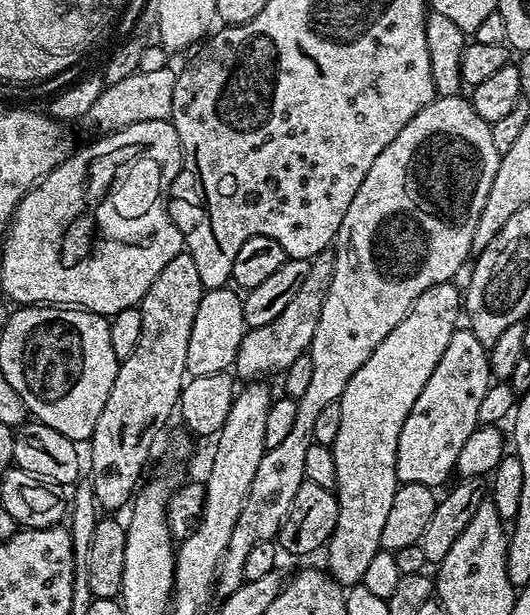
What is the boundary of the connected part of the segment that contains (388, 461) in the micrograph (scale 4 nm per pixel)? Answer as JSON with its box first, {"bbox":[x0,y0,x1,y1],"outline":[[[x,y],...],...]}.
{"bbox":[325,281,463,588],"outline":[[[451,281],[441,282],[432,288],[428,288],[428,292],[421,294],[412,304],[412,308],[406,313],[404,320],[400,320],[400,324],[396,324],[396,328],[392,328],[392,332],[388,332],[388,336],[384,336],[384,340],[380,340],[380,344],[376,344],[376,352],[372,352],[372,356],[368,356],[368,360],[364,360],[364,364],[360,364],[360,368],[356,368],[356,372],[348,380],[348,384],[344,388],[342,397],[338,399],[340,404],[340,433],[337,434],[332,447],[336,472],[335,487],[338,496],[338,523],[328,543],[330,555],[326,558],[327,567],[325,566],[325,569],[330,577],[343,588],[349,588],[361,583],[368,564],[382,550],[380,531],[384,529],[388,512],[392,508],[392,500],[395,498],[400,485],[398,473],[396,472],[396,444],[400,444],[400,428],[404,428],[404,420],[408,420],[408,412],[412,412],[412,404],[416,404],[416,396],[420,396],[420,391],[424,389],[424,384],[428,384],[428,376],[432,376],[432,371],[436,369],[436,364],[440,364],[440,356],[444,356],[444,348],[448,348],[448,340],[452,340],[454,331],[459,329],[458,314],[460,318],[460,311],[463,309],[463,306],[463,295],[453,286]]]}

